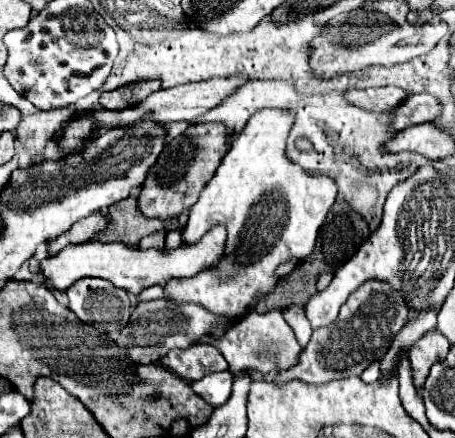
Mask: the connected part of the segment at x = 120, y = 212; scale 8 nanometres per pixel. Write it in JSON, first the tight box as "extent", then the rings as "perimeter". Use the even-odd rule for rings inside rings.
{"extent":[95,197,179,245],"perimeter":[[[127,197],[107,211],[107,227],[101,233],[95,233],[95,241],[101,243],[125,243],[125,245],[137,245],[145,235],[153,231],[165,229],[179,229],[177,219],[171,221],[159,221],[159,219],[147,219],[135,209],[135,197]],[[131,231],[131,241],[129,241]]]}

